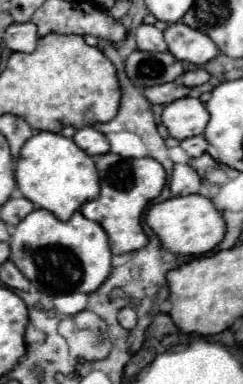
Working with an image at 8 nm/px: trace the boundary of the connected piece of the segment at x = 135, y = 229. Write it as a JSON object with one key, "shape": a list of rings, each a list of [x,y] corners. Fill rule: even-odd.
{"shape":[[[108,152],[96,158],[96,168],[100,174],[100,196],[92,202],[86,202],[80,212],[106,230],[112,254],[126,254],[144,248],[148,244],[148,236],[142,228],[142,212],[166,184],[162,164],[152,158],[122,158]]]}

